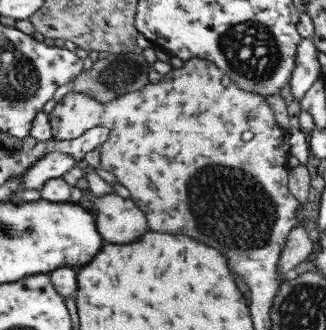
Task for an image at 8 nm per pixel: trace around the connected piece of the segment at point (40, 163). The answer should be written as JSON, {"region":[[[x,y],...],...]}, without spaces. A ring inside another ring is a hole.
{"region":[[[51,151],[44,154],[34,164],[29,166],[26,176],[21,180],[19,188],[16,190],[35,189],[39,190],[45,180],[61,177],[65,172],[78,165],[69,153],[63,151]]]}

